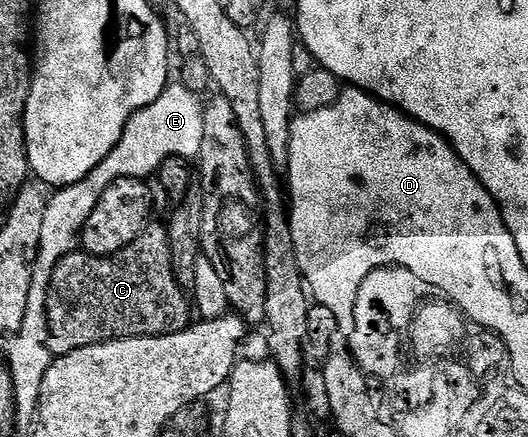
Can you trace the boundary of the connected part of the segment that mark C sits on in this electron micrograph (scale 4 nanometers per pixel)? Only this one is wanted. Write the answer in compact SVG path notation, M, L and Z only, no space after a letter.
M155 221L149 222L144 230L140 232L130 245L126 245L121 251L114 255L90 255L87 253L73 253L62 257L56 262L52 274L48 279L48 296L44 305L46 317L48 318L48 348L52 351L53 356L59 357L70 353L74 349L82 349L86 345L98 345L103 343L105 339L137 339L138 337L146 337L147 335L168 335L171 331L181 331L182 328L189 326L188 307L190 311L190 303L184 300L185 290L177 283L175 273L172 271L172 262L168 257L168 243L165 235L165 228Z

